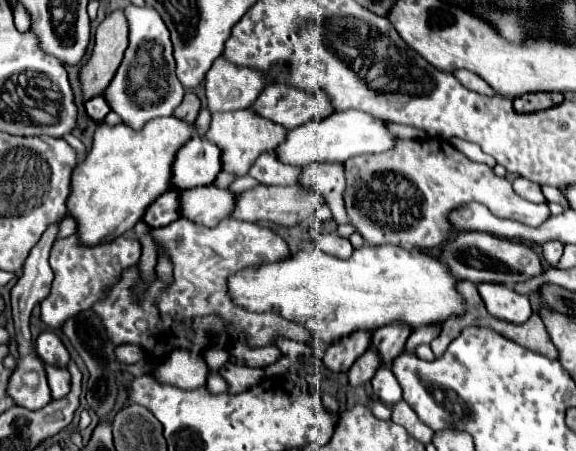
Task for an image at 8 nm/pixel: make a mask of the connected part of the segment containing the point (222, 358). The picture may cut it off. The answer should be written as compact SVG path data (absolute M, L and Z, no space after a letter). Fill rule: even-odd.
M208 348L204 352L204 358L212 370L218 370L228 362L228 352L224 348Z

